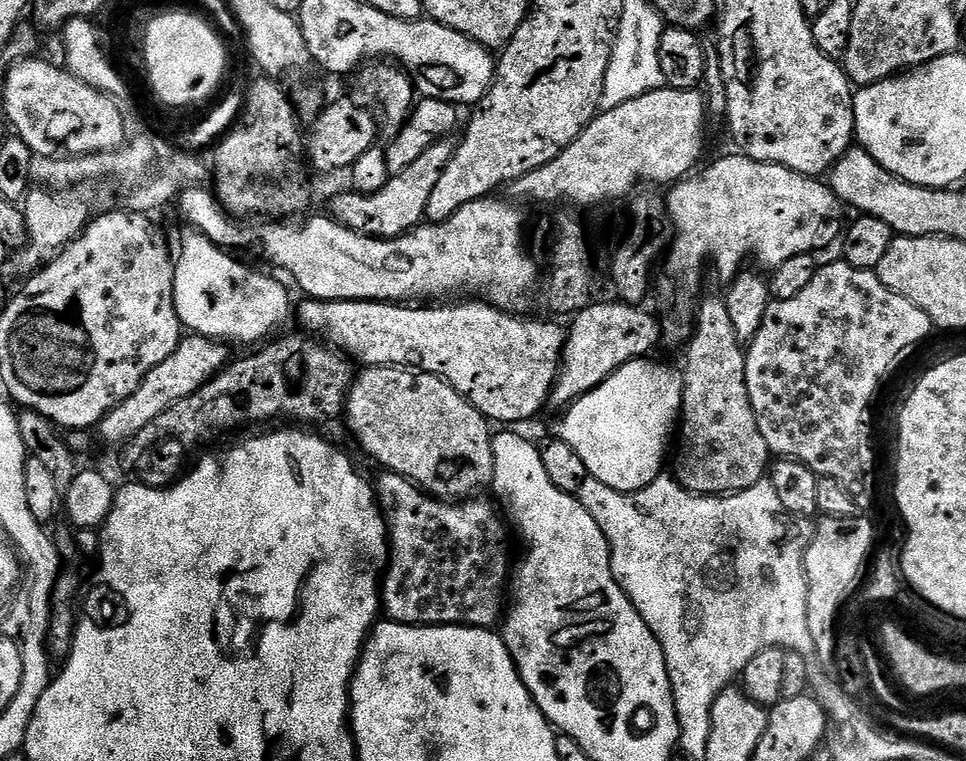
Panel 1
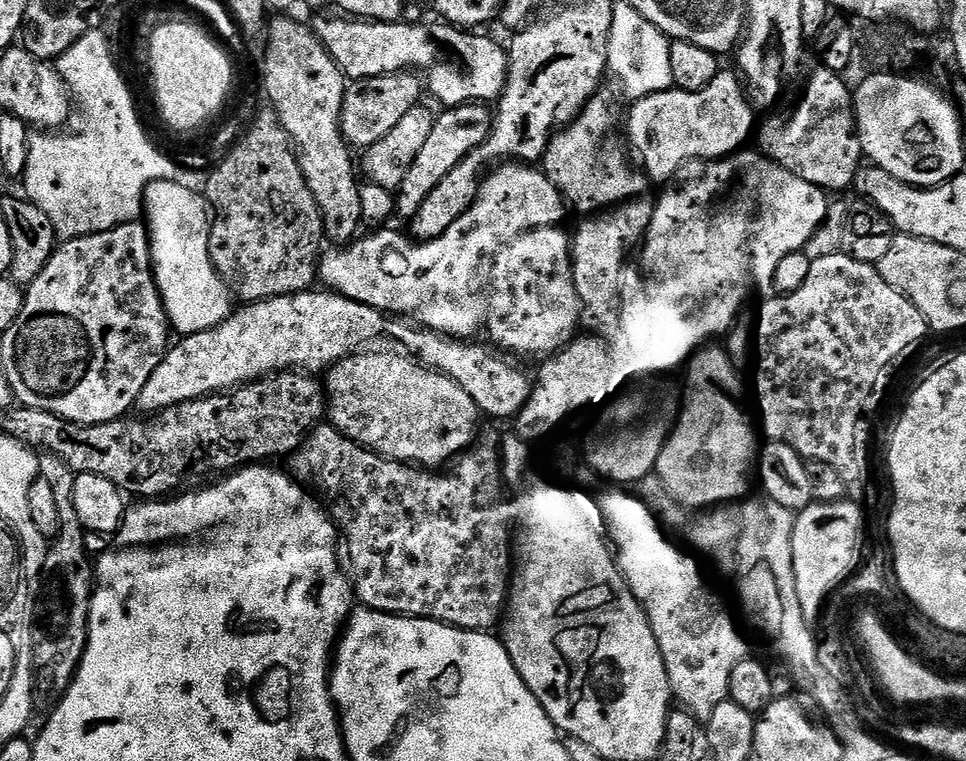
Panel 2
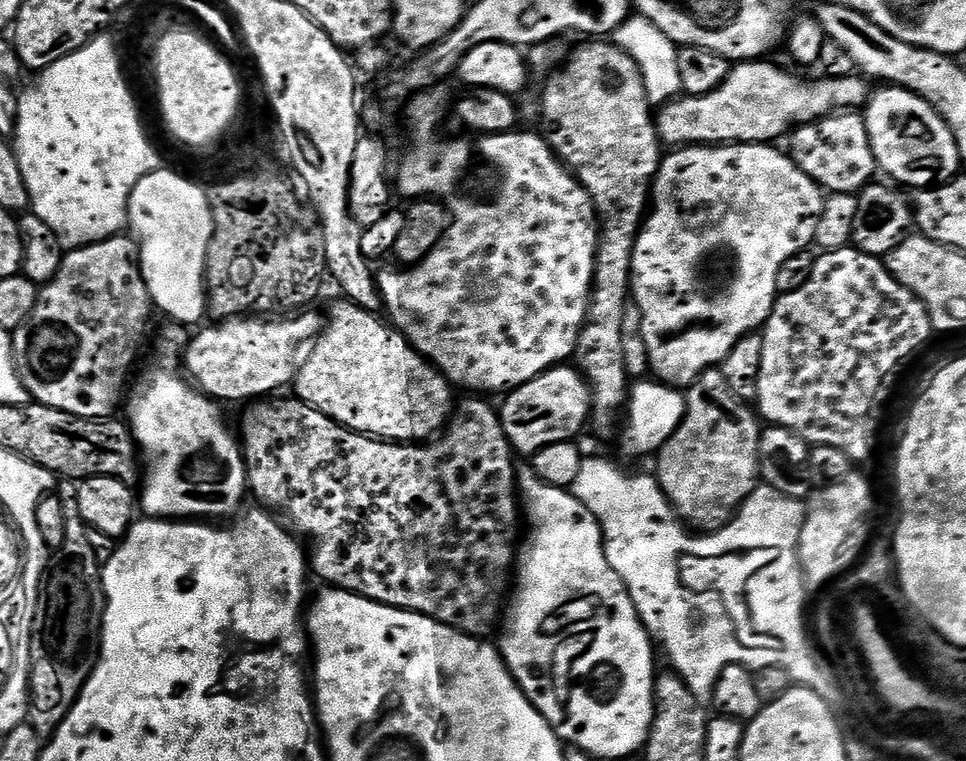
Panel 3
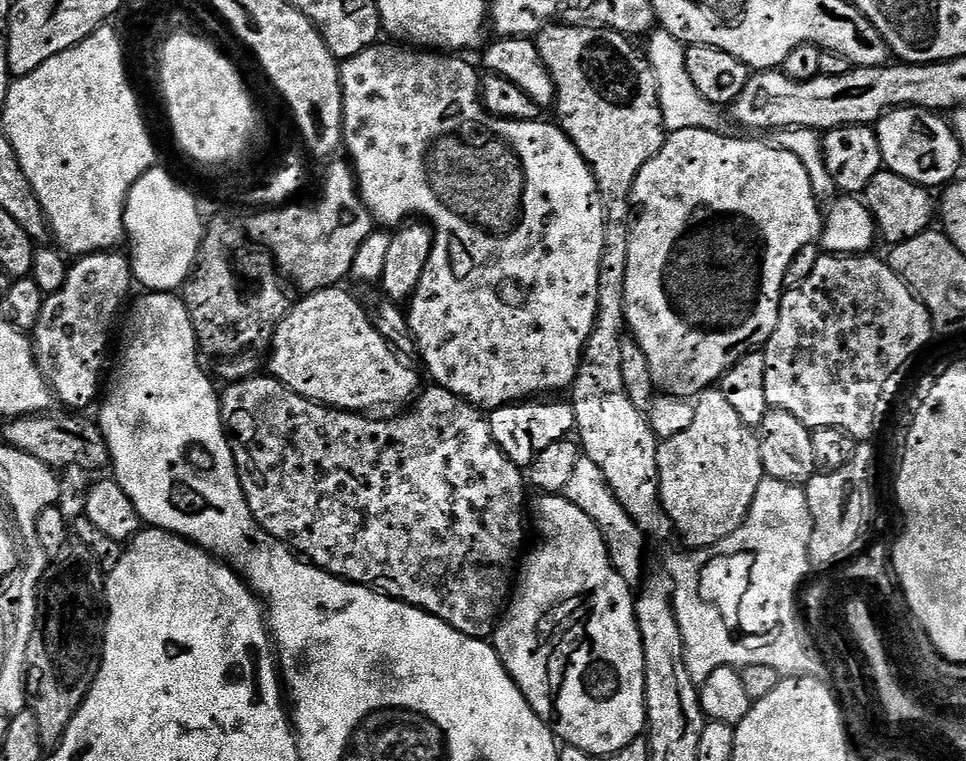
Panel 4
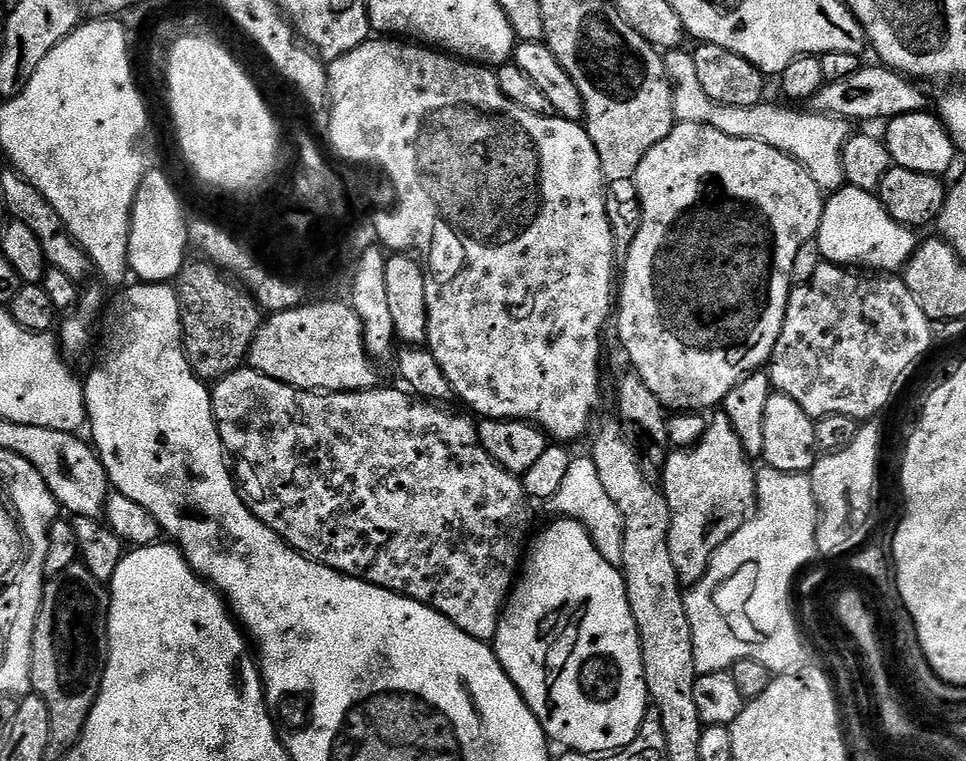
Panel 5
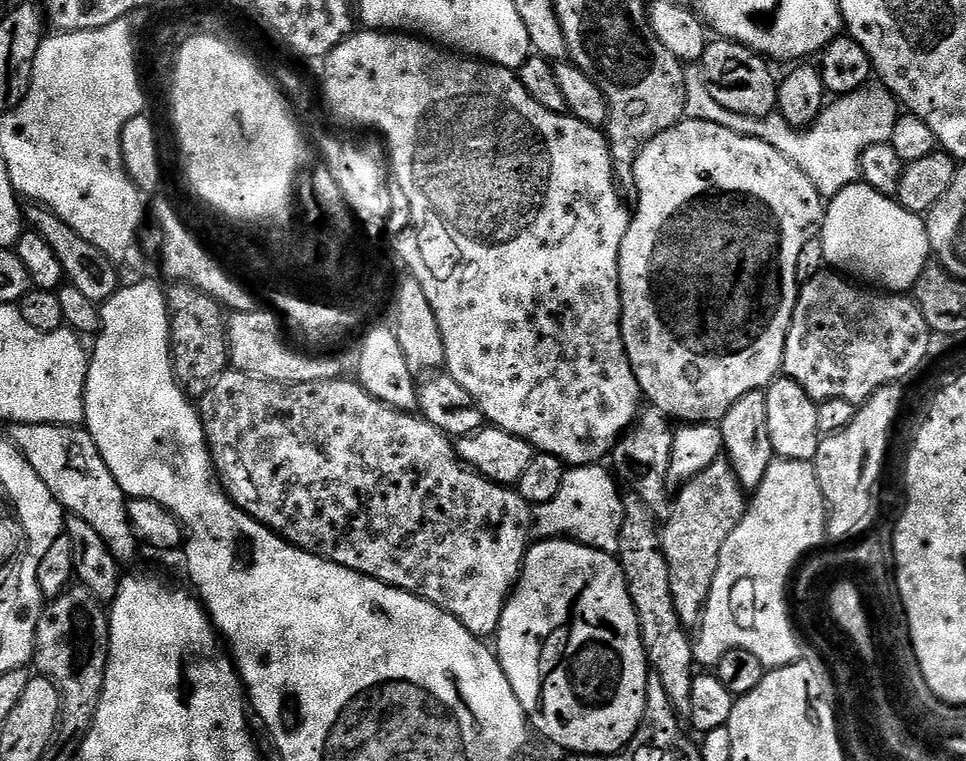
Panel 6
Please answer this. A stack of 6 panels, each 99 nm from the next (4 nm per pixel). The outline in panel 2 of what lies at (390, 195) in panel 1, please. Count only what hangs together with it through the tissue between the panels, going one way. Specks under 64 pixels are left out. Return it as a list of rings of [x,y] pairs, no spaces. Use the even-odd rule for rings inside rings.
[[[473,102],[470,104],[459,104],[456,108],[444,108],[441,116],[437,115],[432,121],[432,129],[426,137],[422,150],[418,150],[418,158],[406,170],[406,178],[401,182],[396,199],[397,213],[410,218],[418,212],[418,206],[426,200],[426,194],[471,154],[478,145],[483,144],[486,137],[492,133],[493,109],[484,102]]]

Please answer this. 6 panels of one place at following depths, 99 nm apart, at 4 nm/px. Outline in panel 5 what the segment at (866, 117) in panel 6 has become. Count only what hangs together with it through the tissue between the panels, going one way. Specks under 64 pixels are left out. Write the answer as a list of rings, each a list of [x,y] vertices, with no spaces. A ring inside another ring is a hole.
[[[672,50],[664,56],[668,80],[672,83],[677,121],[685,124],[705,124],[714,130],[722,130],[722,134],[730,134],[730,138],[757,140],[766,146],[774,146],[774,150],[784,152],[798,161],[825,194],[845,187],[842,154],[846,142],[854,135],[853,125],[849,121],[841,116],[824,116],[811,110],[795,112],[792,108],[783,108],[780,104],[768,104],[769,102],[754,106],[726,106],[714,102],[714,98],[710,98],[710,94],[702,90],[702,82],[698,82],[692,52],[684,51]]]

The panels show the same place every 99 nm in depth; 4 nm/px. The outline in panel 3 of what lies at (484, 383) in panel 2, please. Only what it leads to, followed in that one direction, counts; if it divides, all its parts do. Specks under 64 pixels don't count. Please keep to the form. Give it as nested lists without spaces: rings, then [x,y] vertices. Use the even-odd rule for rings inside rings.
[[[304,310],[293,315],[288,320],[272,320],[276,318],[245,318],[233,316],[230,320],[221,320],[213,323],[213,328],[201,327],[200,333],[189,339],[188,347],[184,349],[182,368],[190,377],[191,383],[199,388],[206,396],[212,397],[217,402],[224,400],[244,400],[252,402],[257,398],[268,398],[273,395],[275,388],[283,384],[293,383],[298,367],[298,355],[296,351],[303,349],[309,342],[315,341],[322,331],[322,320],[312,313],[312,310]]]

